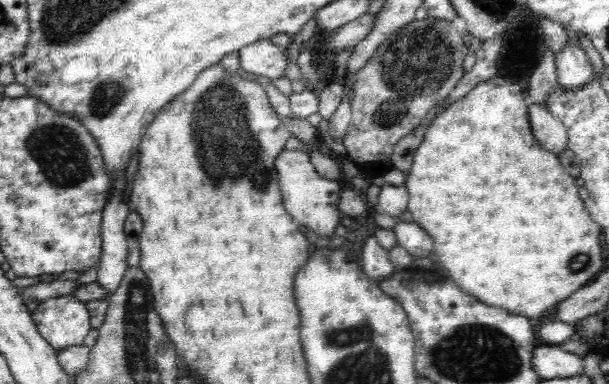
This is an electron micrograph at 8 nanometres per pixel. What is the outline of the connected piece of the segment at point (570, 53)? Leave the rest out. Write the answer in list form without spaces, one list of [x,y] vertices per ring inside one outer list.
[[[568,43],[555,56],[557,85],[563,90],[578,90],[593,80],[593,67],[579,44]]]

